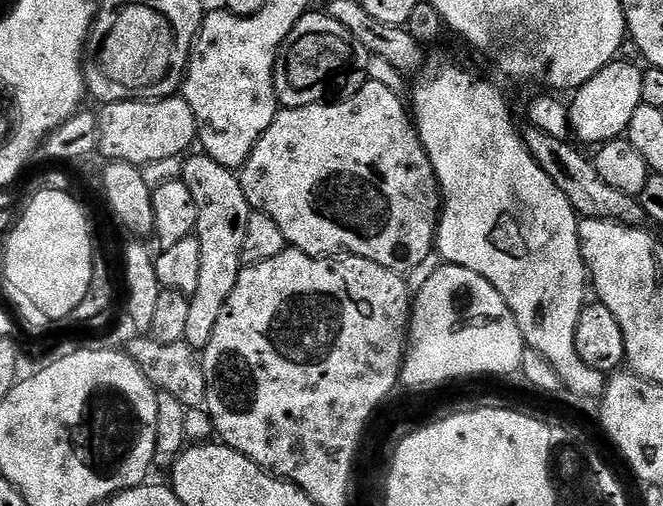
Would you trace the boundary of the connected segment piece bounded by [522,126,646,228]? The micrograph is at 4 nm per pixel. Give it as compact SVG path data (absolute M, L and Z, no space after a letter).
M533 126L525 127L522 135L525 146L538 166L542 166L542 170L550 174L554 186L558 186L558 190L570 198L570 206L574 206L577 217L586 220L614 220L617 224L629 224L632 228L645 227L646 217L639 199L630 194L622 194L622 190L614 190L614 186L602 179L599 167L593 161L591 164L567 139L554 138L546 134L545 130Z

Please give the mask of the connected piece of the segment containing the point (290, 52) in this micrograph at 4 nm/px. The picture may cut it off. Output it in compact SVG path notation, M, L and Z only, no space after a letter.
M310 10L296 23L276 53L276 69L272 75L276 99L286 108L343 100L354 95L368 80L370 53L366 46L342 22L334 22L332 16L316 11Z

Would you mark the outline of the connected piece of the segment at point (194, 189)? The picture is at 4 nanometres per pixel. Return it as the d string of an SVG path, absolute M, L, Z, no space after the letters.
M203 154L189 155L184 160L184 184L190 190L196 207L195 238L202 250L202 263L198 265L198 290L190 298L190 311L186 318L186 334L184 343L197 350L210 342L210 334L214 334L214 322L218 322L218 314L222 314L222 306L226 306L226 298L238 286L238 278L242 271L240 255L242 254L242 241L246 238L246 222L250 222L253 208L246 202L246 194L240 185L240 177L233 169L214 162L214 158Z

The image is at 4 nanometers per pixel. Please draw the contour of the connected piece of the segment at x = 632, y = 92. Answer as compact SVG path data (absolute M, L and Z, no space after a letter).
M617 58L607 64L590 82L575 89L572 102L568 107L568 123L571 131L593 146L608 143L609 140L621 139L630 126L630 118L634 118L634 110L642 104L642 68L631 64L625 58Z

